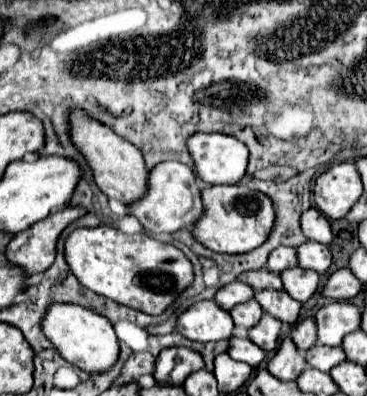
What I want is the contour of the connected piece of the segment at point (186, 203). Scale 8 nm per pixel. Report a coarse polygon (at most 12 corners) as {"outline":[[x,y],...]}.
{"outline":[[179,161],[149,171],[147,195],[129,205],[151,233],[193,227],[201,189]]}

